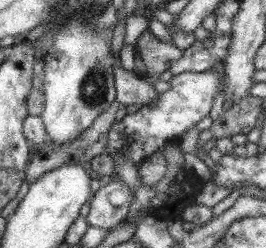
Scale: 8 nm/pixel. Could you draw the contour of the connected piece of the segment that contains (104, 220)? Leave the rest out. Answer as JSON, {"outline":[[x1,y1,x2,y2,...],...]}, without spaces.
{"outline":[[121,182,102,184,90,198,89,211,84,218,89,227,115,228,127,217,133,192]]}

